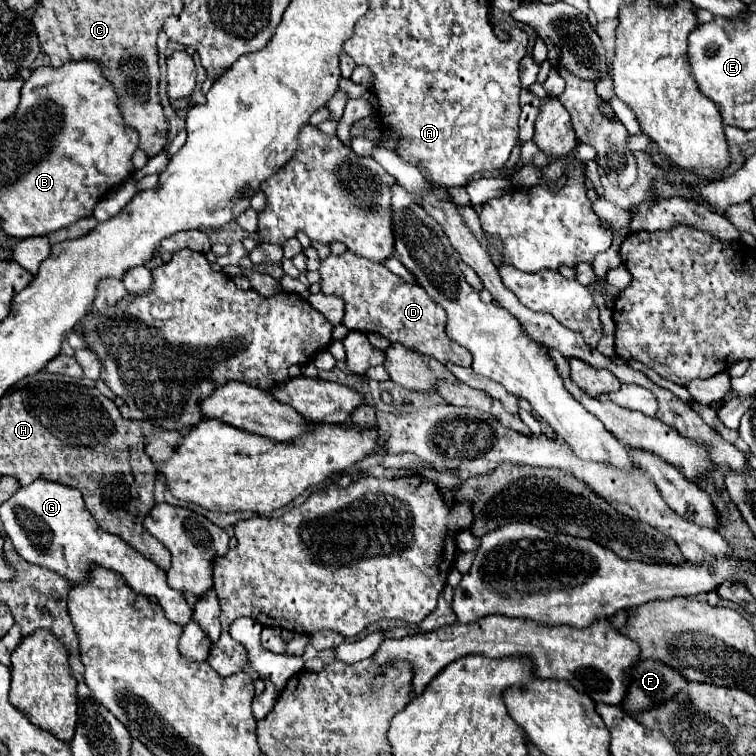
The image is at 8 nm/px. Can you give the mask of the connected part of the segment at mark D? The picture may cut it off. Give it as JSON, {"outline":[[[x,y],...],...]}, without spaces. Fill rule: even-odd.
{"outline":[[[344,251],[342,255],[334,255],[330,253],[326,259],[320,261],[320,287],[324,295],[334,295],[340,297],[344,301],[344,317],[342,317],[342,325],[350,331],[364,331],[364,333],[380,333],[382,337],[386,337],[390,343],[402,343],[414,351],[420,351],[424,355],[430,355],[434,359],[438,359],[440,363],[458,363],[462,367],[470,367],[472,363],[472,355],[460,347],[458,343],[452,343],[452,339],[448,339],[444,327],[446,327],[446,315],[444,309],[440,305],[434,303],[434,299],[416,283],[408,283],[402,277],[390,273],[384,265],[374,263],[370,259],[364,259],[352,251]]]}

